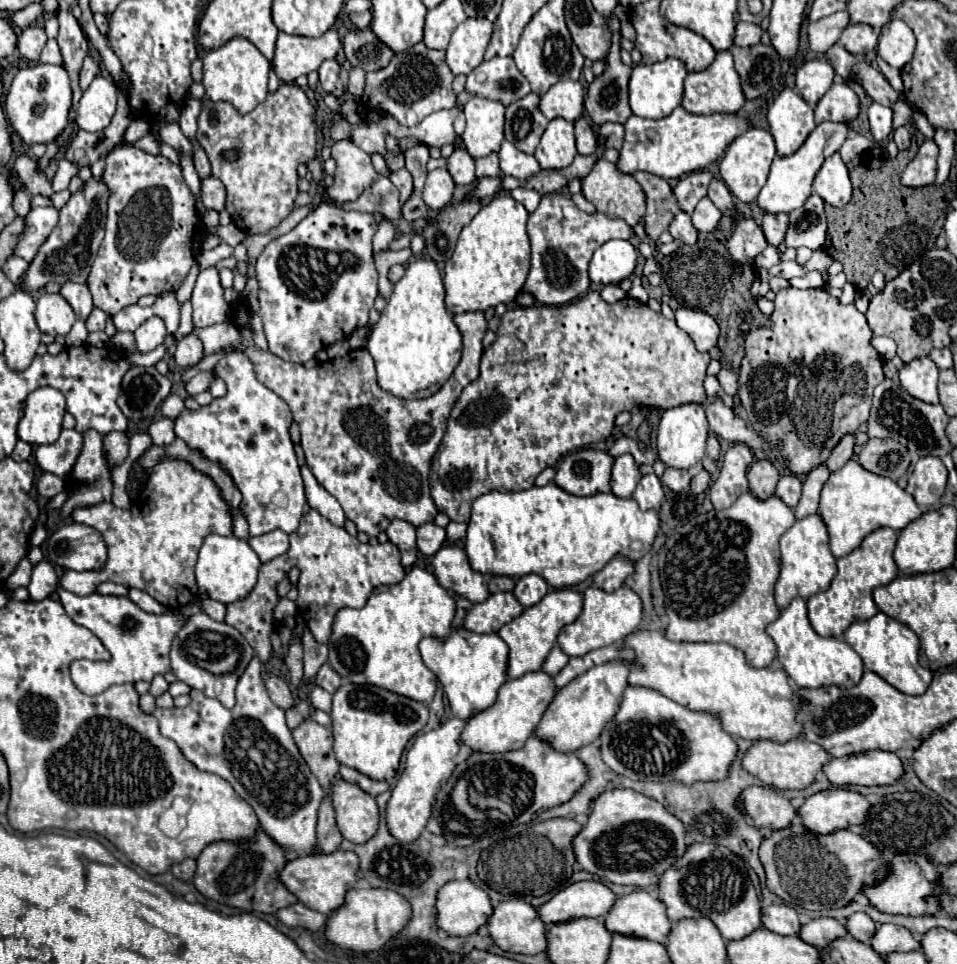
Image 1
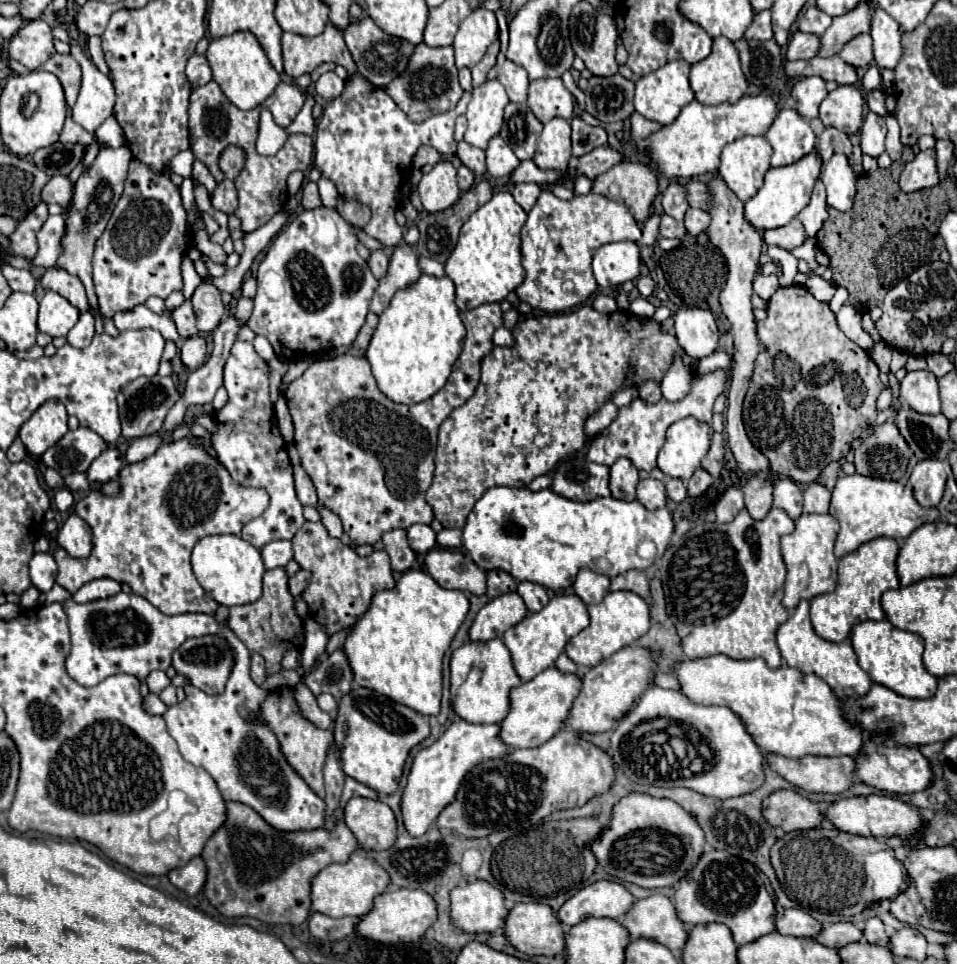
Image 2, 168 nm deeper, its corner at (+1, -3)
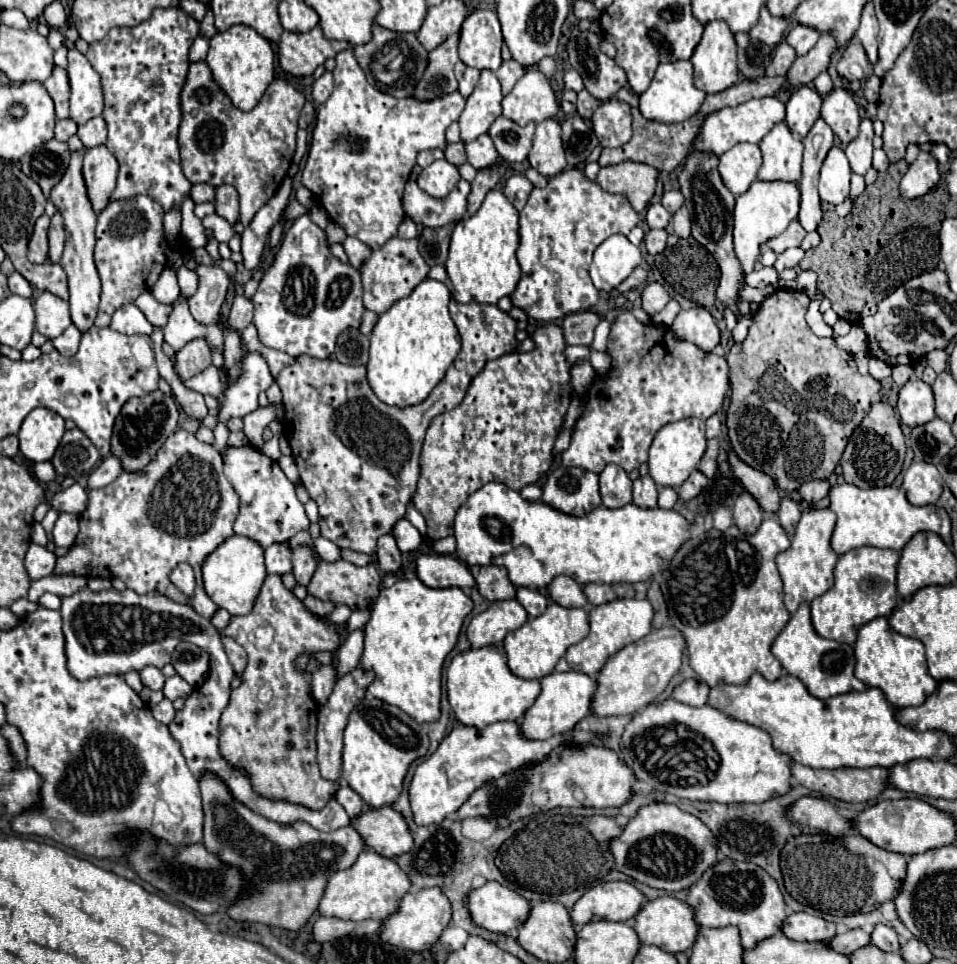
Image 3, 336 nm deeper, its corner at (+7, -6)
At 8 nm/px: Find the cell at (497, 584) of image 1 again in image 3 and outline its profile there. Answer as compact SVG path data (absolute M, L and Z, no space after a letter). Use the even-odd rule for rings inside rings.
M482 566L476 576L478 592L494 602L494 600L510 600L516 596L516 586L508 580L504 566Z

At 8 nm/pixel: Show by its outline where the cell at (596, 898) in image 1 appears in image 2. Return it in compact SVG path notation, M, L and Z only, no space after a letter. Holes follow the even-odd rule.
M596 881L584 889L580 889L572 899L568 899L560 911L558 919L572 927L588 917L624 917L634 905L632 893L616 881Z

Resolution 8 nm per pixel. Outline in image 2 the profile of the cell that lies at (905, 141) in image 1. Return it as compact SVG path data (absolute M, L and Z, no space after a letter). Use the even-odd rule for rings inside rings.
M894 115L886 117L886 125L888 125L888 135L886 135L886 153L890 155L892 161L900 159L902 155L902 143L900 143L900 127L894 119Z

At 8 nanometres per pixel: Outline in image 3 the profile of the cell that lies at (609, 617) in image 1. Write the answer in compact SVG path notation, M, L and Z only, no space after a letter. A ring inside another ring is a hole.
M618 598L614 602L594 606L590 610L590 614L588 614L588 618L590 618L590 634L582 642L572 644L566 650L566 662L570 664L570 668L574 672L596 676L596 672L602 668L602 664L608 660L610 654L614 654L616 650L620 650L626 644L632 644L632 642L644 638L652 630L652 626L650 626L652 616L654 616L654 610L652 610L652 606L650 606L650 602L646 598L644 600Z

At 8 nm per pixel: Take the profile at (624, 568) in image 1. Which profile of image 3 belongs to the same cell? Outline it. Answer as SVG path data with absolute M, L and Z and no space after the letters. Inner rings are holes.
M570 576L554 578L554 582L548 586L548 590L550 590L550 598L564 608L584 608L584 606L588 606L588 598L586 598L582 586Z

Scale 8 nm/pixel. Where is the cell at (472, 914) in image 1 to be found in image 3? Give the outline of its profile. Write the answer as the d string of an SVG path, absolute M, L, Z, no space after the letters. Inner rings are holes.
M486 882L484 886L470 890L464 904L476 926L500 934L516 930L530 910L520 894L498 882Z

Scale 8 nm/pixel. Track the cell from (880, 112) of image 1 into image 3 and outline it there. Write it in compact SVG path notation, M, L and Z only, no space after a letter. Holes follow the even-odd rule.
M864 118L864 120L860 122L860 132L858 132L858 136L856 136L856 138L848 144L848 148L846 148L846 156L848 156L848 162L850 162L852 172L856 172L856 174L866 174L866 170L872 166L872 152L874 152L872 140L874 140L872 120Z

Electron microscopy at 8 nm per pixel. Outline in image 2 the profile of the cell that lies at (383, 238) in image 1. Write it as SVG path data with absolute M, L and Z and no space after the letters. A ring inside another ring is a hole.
M354 73L346 79L340 99L336 97L326 103L324 113L316 125L314 167L320 169L322 177L332 179L340 197L354 199L370 207L372 217L364 231L378 239L384 247L392 247L402 241L402 227L394 219L400 207L396 193L410 177L414 153L420 145L436 147L442 153L456 153L454 121L458 115L466 113L468 101L470 93L464 91L454 109L432 115L418 125L406 117L406 113L394 103L386 89L374 87L360 73Z

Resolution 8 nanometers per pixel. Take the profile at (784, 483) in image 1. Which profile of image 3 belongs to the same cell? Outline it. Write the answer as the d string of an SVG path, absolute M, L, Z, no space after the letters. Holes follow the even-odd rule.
M784 496L784 498L780 500L780 506L778 506L776 516L778 516L778 522L782 524L782 528L786 530L786 534L788 534L788 536L792 536L792 534L794 534L800 514L802 514L802 512L800 512L798 502L794 502L790 496Z

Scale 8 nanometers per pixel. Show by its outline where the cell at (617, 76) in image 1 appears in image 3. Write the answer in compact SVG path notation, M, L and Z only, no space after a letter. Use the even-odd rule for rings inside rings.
M584 88L584 90L578 92L578 102L576 102L576 106L578 106L578 114L580 114L584 120L590 120L592 114L596 112L596 108L598 108L602 102L604 102L604 100L594 98L594 96Z

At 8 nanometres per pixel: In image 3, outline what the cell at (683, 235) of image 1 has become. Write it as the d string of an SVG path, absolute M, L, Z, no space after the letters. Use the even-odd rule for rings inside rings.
M662 228L662 230L650 230L646 236L644 236L644 244L648 248L650 254L658 254L666 248L666 238L668 238L668 232Z

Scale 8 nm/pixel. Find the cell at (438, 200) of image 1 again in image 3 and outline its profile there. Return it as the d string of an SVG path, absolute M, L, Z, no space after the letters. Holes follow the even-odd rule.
M436 160L420 172L418 186L432 198L444 198L458 184L458 180L460 174L454 164L450 164L448 160Z

